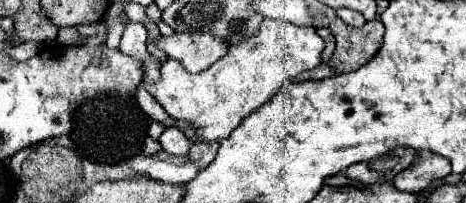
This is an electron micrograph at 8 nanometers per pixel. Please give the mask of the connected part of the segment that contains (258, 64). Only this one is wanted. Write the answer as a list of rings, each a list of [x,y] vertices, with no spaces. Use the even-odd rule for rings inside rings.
[[[266,19],[258,35],[242,41],[240,45],[232,45],[222,59],[202,73],[188,73],[178,61],[168,59],[160,69],[160,81],[148,85],[148,91],[172,119],[184,119],[198,129],[196,133],[200,141],[218,141],[228,137],[248,113],[266,103],[298,73],[320,65],[322,51],[324,41],[314,27],[298,27]]]

